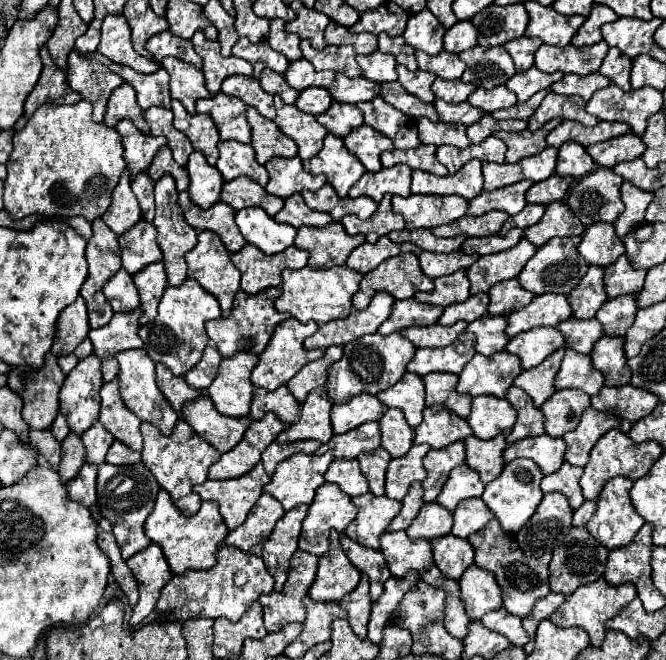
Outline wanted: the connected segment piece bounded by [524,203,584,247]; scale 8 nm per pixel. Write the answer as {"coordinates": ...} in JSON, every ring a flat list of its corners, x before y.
{"coordinates":[[550,203,550,207,546,207,544,217,536,225,524,229,524,237,532,245,542,247,552,237,576,237,576,235,582,235,582,231,584,231,584,225,568,209,566,203]]}

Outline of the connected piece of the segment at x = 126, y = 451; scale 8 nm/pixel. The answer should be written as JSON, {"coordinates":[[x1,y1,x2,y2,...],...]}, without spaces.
{"coordinates":[[114,441,106,453,106,463,112,463,112,465,132,465,138,461,140,461,140,453,132,451,120,441]]}

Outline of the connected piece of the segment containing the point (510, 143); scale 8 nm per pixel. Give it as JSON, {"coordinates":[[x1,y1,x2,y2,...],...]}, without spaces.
{"coordinates":[[552,119,548,123,544,123,538,131,528,131,524,129,522,133,506,133,506,131,496,131,494,135,498,139,502,139,508,147,506,151,506,163,518,163,524,157,536,155,540,151,546,149,546,135,556,129,562,121,560,119]]}

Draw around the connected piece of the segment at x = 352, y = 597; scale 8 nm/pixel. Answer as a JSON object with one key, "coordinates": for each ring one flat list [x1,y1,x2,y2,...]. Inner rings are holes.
{"coordinates":[[362,575,358,587,340,601,340,607,344,611,348,611,350,627,354,629,354,633,358,637,366,637,366,627,368,627,372,604,372,599,370,599,370,583,368,583,366,575]]}

